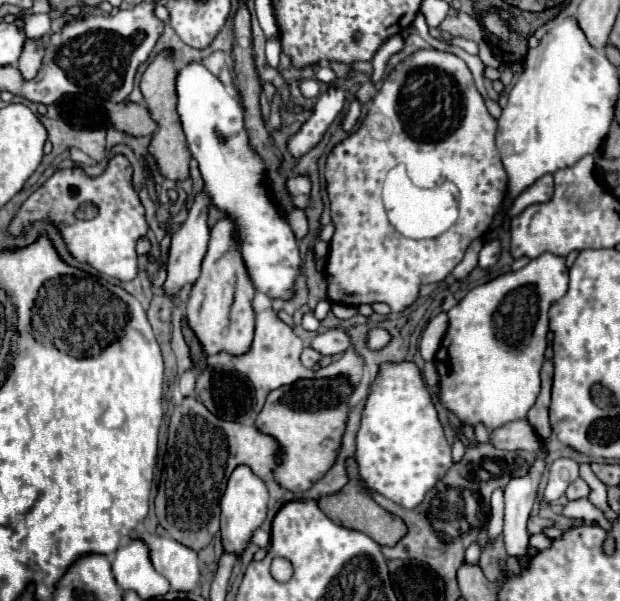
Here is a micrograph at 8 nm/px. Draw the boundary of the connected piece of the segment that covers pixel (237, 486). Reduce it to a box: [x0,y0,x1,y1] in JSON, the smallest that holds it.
[220,465,268,555]

